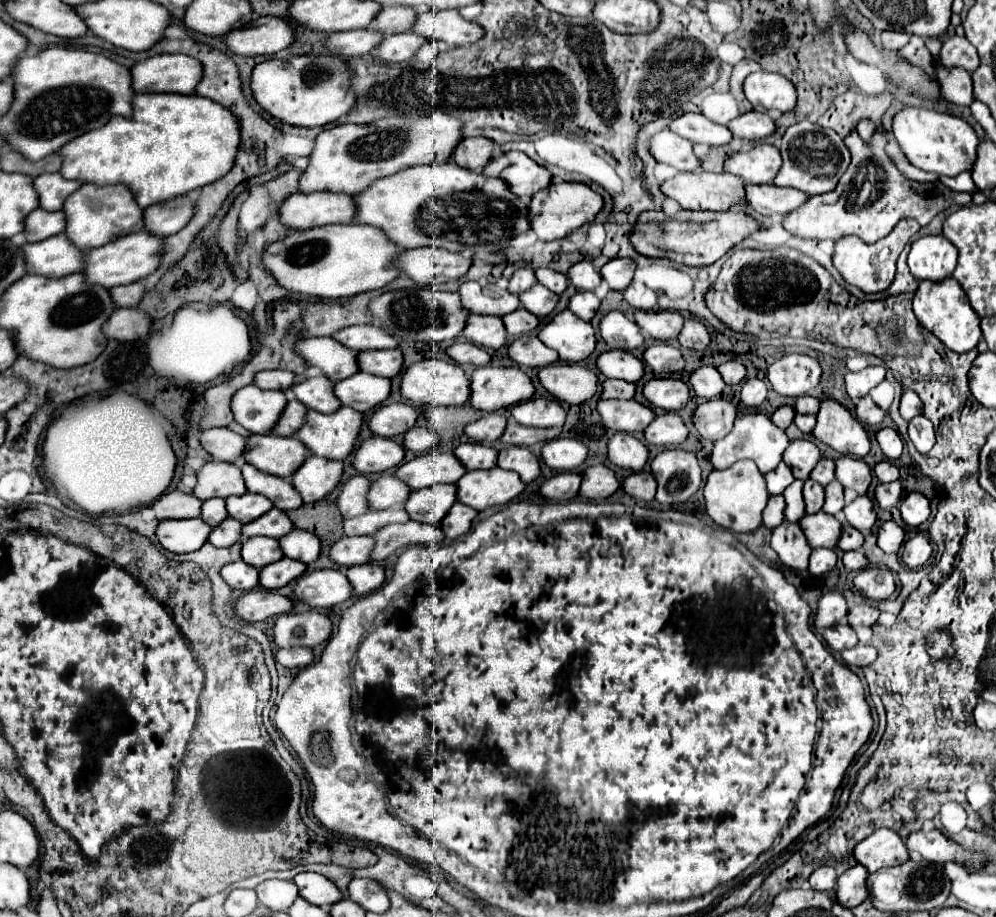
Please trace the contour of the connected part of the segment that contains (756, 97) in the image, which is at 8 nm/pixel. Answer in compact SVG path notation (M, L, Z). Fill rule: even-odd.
M751 73L743 83L743 91L753 107L763 107L767 111L791 111L797 101L797 91L793 83L779 73Z

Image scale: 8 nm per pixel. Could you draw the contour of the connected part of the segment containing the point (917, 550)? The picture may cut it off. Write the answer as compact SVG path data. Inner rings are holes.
M915 535L909 541L905 541L901 561L903 561L903 565L915 569L915 567L923 565L929 559L929 555L931 555L929 539L925 535Z

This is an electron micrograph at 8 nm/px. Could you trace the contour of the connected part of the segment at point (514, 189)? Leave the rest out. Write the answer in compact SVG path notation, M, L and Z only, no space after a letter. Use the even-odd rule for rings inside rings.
M521 151L501 153L491 163L487 163L487 169L483 169L481 173L487 177L503 179L509 185L511 193L515 193L517 197L531 197L551 183L551 173Z

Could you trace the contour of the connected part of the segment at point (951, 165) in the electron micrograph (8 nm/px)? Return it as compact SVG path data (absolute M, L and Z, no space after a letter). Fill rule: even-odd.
M907 105L895 113L891 121L891 131L899 143L899 149L909 159L909 163L923 171L953 177L963 171L971 171L973 167L979 139L973 127L959 117L953 117L949 113L939 113L935 109Z

